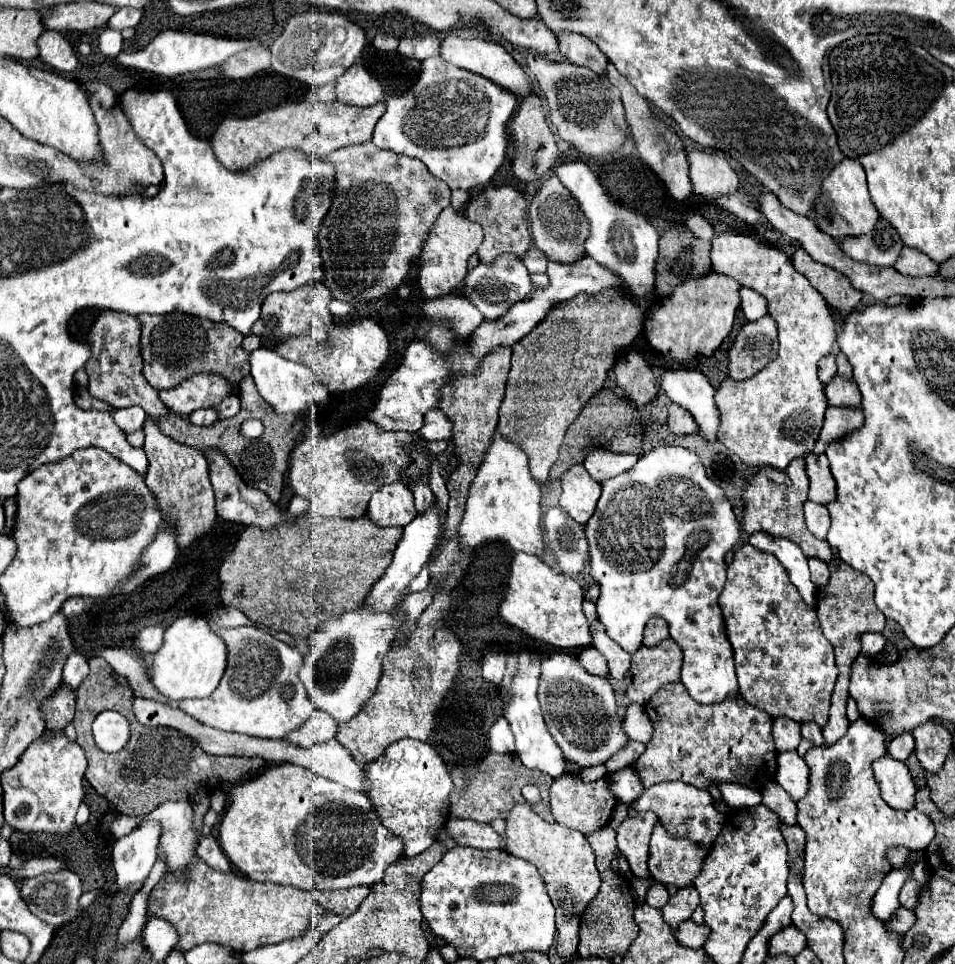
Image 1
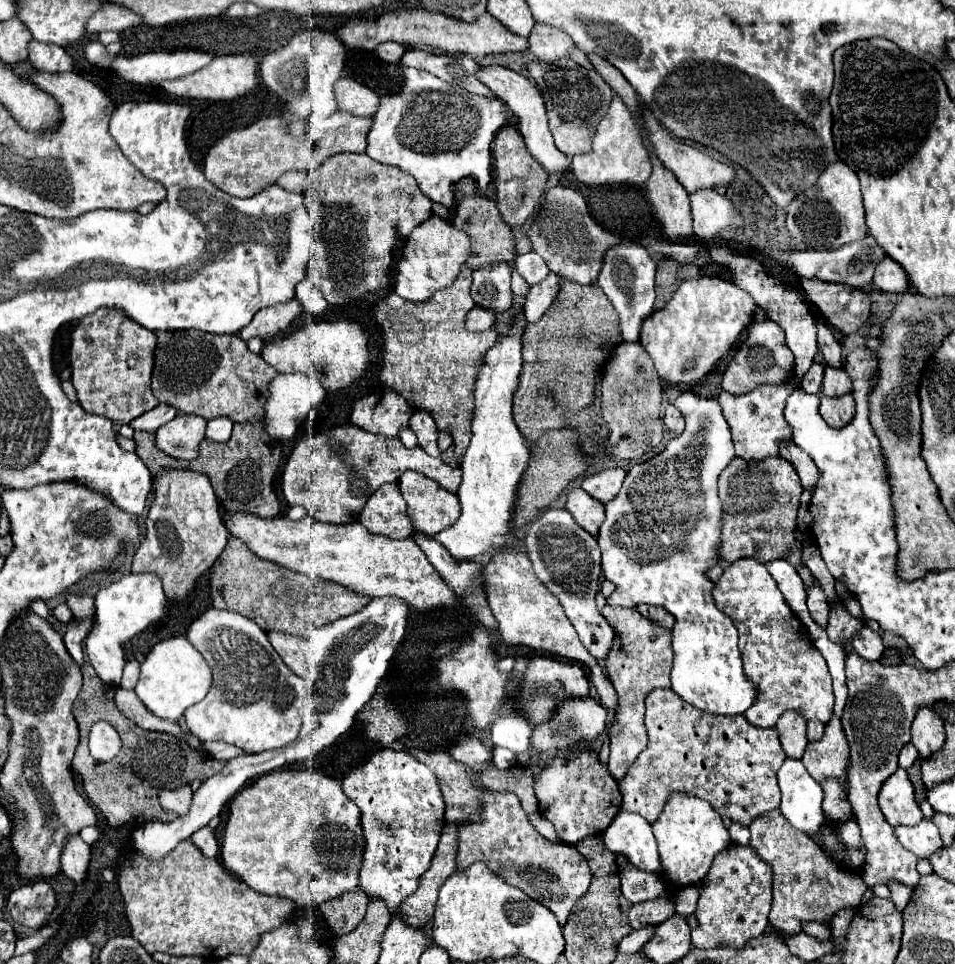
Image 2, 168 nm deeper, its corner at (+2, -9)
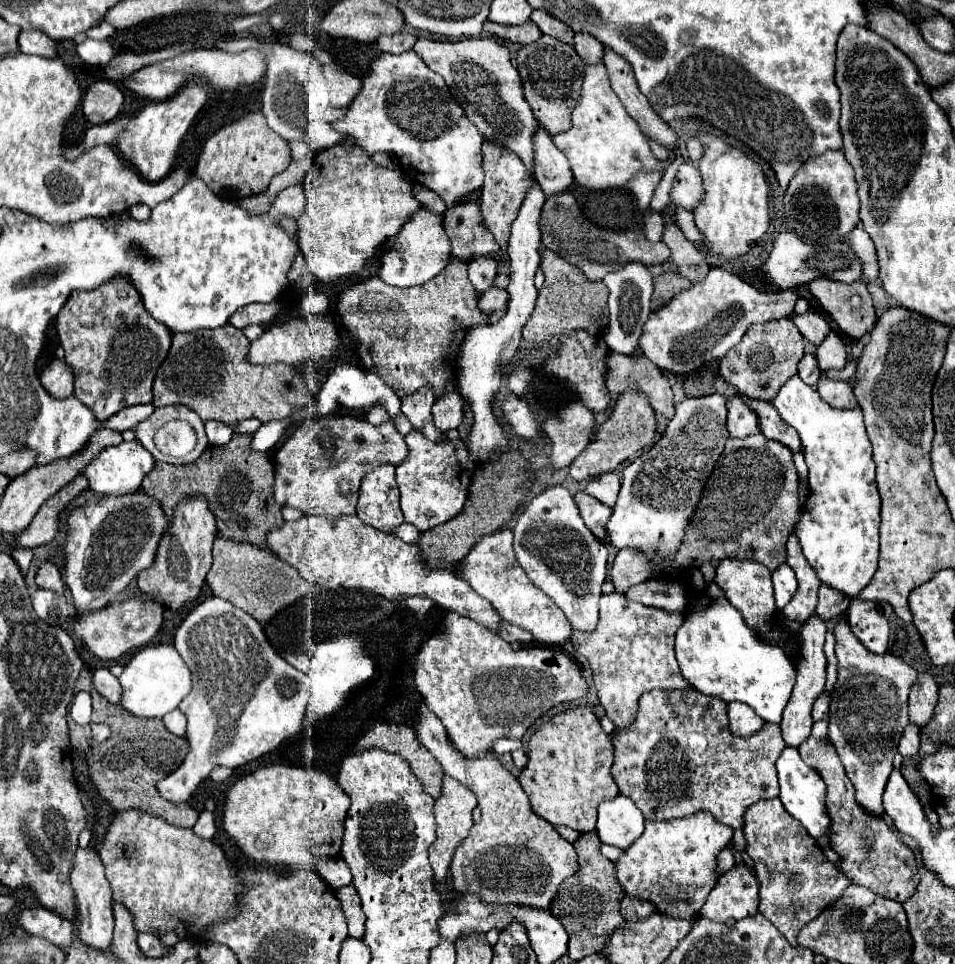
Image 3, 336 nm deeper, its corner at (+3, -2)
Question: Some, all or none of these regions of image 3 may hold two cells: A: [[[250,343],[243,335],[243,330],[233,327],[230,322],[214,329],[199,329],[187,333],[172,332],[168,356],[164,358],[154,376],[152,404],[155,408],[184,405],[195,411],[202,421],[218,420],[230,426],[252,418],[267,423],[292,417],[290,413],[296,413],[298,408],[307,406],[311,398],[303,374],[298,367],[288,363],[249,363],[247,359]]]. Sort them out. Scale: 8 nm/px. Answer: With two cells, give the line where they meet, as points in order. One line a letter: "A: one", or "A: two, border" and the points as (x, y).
A: one

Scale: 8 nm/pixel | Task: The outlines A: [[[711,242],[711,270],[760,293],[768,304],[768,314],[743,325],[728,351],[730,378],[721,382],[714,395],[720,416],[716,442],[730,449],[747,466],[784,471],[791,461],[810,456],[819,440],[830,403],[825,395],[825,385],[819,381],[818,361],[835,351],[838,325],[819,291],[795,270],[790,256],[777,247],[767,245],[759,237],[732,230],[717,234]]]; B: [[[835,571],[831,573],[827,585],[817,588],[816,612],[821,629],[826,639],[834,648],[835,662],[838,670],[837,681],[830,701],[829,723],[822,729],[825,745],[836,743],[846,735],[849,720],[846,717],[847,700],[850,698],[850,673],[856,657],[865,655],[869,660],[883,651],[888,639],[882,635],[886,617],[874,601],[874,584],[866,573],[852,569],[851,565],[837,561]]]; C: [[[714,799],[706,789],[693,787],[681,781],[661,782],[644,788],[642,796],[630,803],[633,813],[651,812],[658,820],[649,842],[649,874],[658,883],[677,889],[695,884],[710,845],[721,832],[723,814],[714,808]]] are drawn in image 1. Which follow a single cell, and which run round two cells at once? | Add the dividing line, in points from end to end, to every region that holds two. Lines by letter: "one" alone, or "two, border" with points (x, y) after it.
A: two, border (767, 314), (776, 325), (776, 357), (747, 378), (730, 378)
B: two, border (881, 632), (867, 631), (859, 638), (861, 653)
C: two, border (657, 820), (674, 834), (683, 835), (685, 833), (692, 840), (709, 845)

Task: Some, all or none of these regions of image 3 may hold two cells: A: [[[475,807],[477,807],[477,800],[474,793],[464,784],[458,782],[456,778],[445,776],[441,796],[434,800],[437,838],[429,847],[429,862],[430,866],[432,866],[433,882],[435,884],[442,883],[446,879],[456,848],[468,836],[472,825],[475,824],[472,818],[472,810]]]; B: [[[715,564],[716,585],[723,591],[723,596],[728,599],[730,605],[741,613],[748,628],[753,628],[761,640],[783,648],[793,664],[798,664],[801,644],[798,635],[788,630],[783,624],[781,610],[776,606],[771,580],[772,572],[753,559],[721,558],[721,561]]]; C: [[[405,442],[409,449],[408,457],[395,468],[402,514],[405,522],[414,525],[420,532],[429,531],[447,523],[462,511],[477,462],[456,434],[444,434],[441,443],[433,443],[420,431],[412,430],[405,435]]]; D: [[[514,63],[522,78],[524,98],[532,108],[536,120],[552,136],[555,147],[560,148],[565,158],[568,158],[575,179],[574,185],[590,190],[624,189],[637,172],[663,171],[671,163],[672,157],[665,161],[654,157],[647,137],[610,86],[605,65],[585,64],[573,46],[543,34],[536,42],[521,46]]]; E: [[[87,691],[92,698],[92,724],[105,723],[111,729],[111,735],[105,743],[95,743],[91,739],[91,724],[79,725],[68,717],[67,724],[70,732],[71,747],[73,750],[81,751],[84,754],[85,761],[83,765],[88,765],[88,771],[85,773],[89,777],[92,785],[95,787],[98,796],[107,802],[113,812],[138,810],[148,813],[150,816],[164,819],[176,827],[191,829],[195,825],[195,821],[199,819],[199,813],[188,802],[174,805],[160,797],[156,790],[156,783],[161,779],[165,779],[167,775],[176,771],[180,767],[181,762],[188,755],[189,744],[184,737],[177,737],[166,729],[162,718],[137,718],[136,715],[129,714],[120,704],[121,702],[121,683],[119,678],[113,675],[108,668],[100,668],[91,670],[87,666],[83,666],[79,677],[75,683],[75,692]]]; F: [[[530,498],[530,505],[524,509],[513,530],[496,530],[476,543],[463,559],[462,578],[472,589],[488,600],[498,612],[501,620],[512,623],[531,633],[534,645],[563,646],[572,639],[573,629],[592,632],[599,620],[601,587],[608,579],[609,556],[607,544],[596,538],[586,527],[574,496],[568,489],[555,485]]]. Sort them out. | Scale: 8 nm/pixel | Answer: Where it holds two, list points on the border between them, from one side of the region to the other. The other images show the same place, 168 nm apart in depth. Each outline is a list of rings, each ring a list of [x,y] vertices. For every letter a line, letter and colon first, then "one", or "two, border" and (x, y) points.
A: one
B: one
C: one
D: two, border (585, 64), (581, 76), (579, 99), (571, 111), (571, 126), (567, 130), (552, 136)
E: two, border (93, 670), (92, 685), (95, 690), (110, 702), (118, 704)
F: two, border (513, 530), (512, 544), (516, 561), (524, 573), (559, 608), (573, 628)

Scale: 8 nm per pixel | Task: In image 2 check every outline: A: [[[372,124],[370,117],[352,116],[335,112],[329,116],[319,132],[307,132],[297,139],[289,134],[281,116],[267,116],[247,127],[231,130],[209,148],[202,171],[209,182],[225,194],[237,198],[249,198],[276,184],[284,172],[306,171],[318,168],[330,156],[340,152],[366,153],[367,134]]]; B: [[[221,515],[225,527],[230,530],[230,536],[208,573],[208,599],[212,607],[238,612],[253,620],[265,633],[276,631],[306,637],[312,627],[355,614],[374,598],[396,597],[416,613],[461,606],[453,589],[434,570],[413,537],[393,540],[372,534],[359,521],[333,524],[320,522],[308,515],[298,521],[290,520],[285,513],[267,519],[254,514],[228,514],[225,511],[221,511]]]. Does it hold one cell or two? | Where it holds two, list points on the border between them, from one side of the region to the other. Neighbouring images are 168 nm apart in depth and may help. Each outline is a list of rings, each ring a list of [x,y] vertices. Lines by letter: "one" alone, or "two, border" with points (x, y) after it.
A: one
B: two, border (230, 535), (238, 537), (258, 557), (311, 577), (317, 576), (337, 583), (369, 599)

